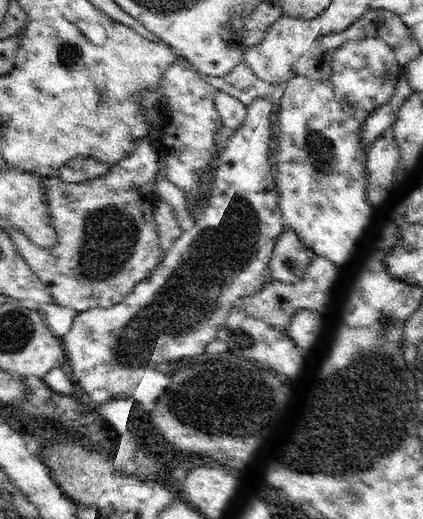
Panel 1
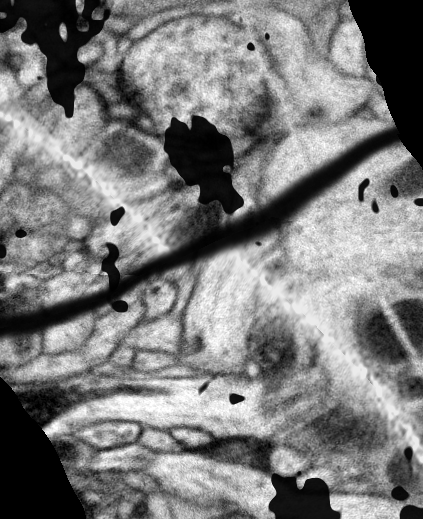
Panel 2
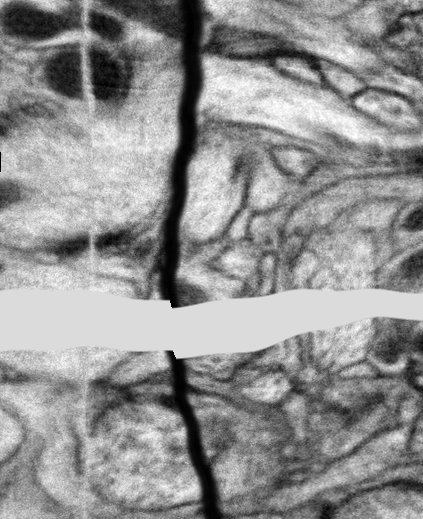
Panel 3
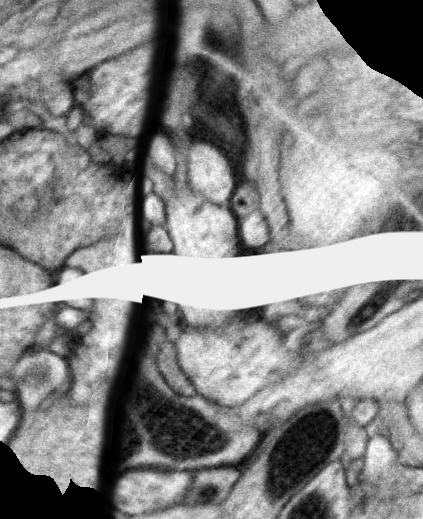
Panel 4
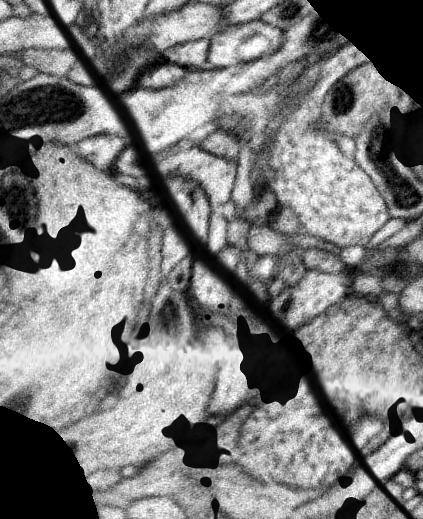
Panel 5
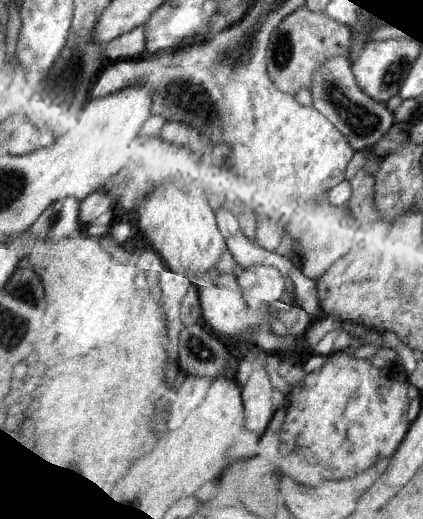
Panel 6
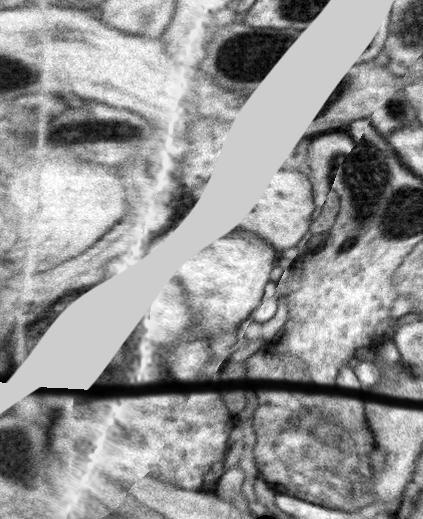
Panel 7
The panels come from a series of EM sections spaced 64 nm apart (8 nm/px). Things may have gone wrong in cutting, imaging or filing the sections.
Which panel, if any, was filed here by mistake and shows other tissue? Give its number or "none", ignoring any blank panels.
1

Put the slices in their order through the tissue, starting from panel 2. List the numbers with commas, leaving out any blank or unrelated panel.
2, 3, 5, 6, 4, 7

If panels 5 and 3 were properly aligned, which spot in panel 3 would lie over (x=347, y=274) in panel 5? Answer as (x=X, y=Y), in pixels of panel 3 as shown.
(x=298, y=391)

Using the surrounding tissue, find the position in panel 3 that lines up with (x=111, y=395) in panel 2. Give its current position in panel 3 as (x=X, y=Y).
(x=361, y=144)

